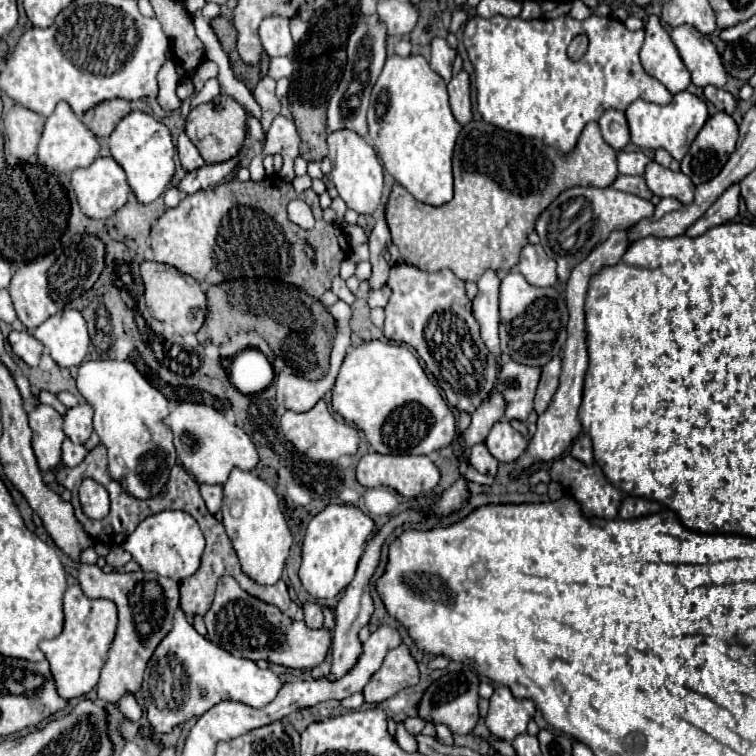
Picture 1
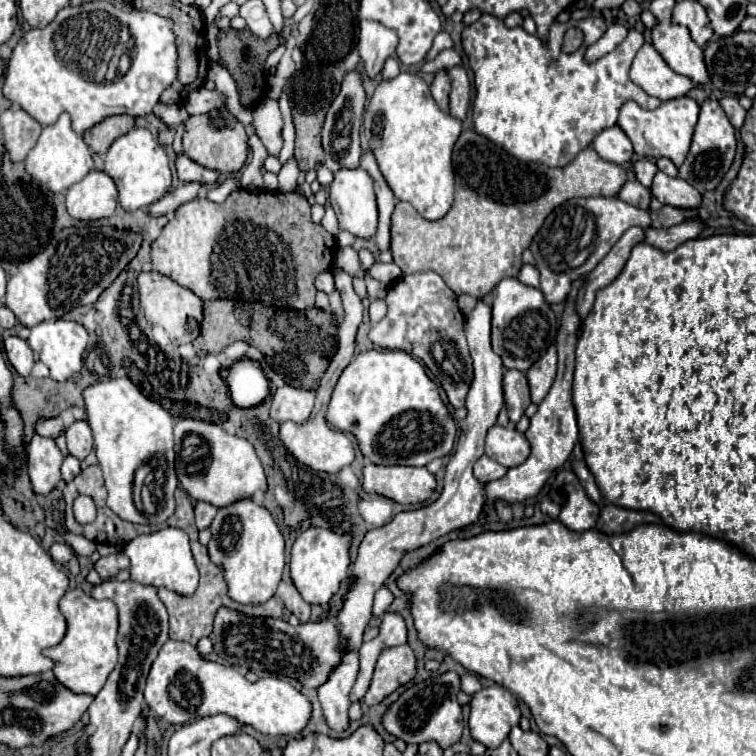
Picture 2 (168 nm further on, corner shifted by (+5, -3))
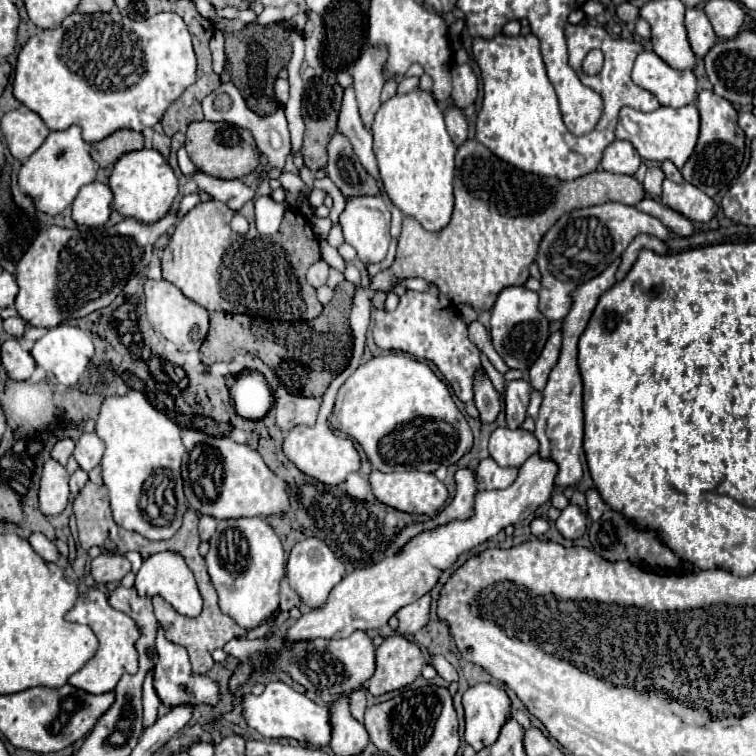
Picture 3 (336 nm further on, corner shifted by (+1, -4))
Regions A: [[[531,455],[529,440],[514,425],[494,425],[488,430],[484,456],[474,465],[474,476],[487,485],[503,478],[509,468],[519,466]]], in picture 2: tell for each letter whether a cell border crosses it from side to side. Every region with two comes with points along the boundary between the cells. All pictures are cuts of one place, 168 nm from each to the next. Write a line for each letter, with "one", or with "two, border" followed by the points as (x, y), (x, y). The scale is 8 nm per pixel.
A: two, border (484, 455), (488, 455), (508, 468)

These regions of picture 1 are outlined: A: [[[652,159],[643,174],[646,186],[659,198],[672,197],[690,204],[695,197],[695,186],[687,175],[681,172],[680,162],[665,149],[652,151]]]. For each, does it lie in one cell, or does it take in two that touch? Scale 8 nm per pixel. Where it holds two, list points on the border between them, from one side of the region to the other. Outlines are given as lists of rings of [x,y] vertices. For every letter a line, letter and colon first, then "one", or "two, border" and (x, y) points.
A: two, border (651, 159), (666, 166), (680, 172)

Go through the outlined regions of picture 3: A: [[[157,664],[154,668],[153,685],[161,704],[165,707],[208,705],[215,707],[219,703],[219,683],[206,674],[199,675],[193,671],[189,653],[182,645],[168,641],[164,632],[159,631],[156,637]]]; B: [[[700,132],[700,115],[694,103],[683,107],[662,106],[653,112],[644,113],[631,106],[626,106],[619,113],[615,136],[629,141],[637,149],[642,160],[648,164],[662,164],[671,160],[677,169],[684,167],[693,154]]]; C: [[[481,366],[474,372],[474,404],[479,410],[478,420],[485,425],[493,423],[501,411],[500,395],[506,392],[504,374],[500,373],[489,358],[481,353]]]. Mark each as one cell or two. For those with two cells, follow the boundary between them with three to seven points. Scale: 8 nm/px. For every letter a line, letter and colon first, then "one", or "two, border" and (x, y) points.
A: one
B: one
C: two, border (481, 365), (490, 380), (500, 394)

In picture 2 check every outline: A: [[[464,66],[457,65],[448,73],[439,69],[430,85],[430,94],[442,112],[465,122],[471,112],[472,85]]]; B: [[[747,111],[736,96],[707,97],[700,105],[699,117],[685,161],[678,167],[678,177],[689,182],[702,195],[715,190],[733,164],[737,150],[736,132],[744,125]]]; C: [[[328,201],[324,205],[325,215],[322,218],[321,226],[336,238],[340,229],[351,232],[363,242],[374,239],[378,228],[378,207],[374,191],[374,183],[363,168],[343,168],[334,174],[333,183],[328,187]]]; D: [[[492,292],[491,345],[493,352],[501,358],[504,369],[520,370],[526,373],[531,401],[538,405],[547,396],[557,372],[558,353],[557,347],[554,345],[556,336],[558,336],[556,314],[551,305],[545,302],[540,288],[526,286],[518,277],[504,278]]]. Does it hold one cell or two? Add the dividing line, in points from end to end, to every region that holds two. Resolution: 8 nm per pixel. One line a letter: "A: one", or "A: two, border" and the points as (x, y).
A: two, border (448, 73), (447, 77), (450, 81), (448, 106), (450, 112)
B: two, border (718, 98), (717, 100), (726, 117), (737, 131)
C: two, border (328, 200), (334, 214), (340, 228)
D: two, border (553, 345), (526, 370), (526, 373)

